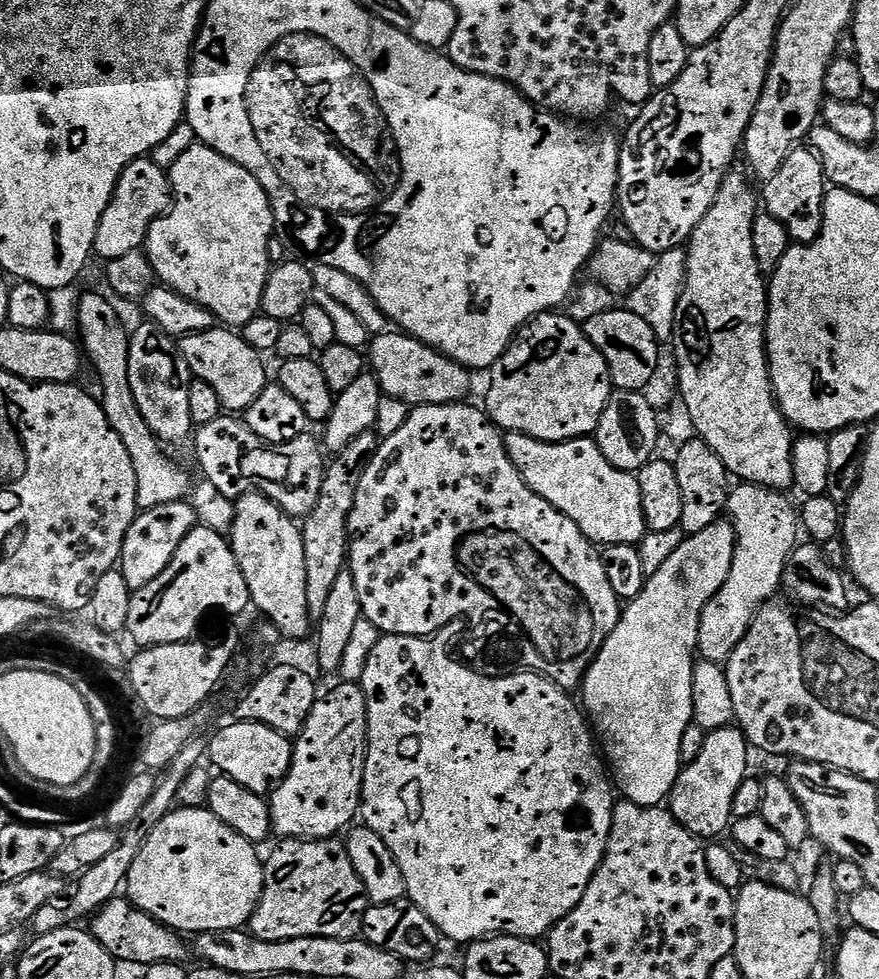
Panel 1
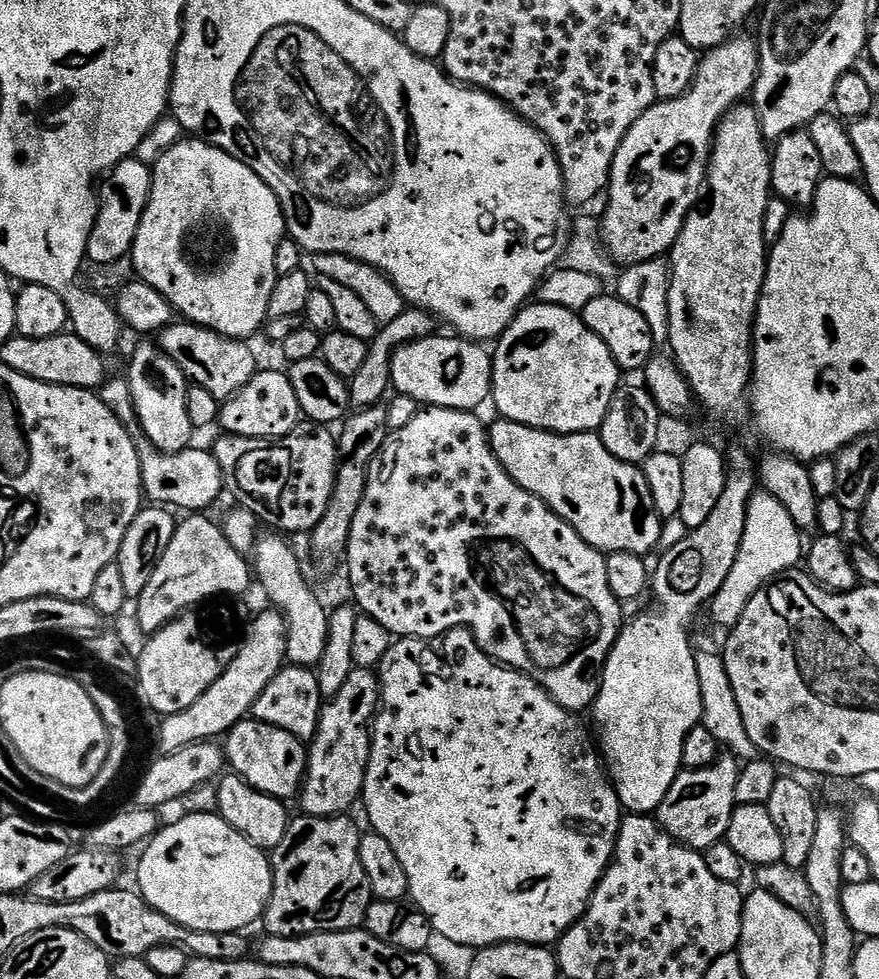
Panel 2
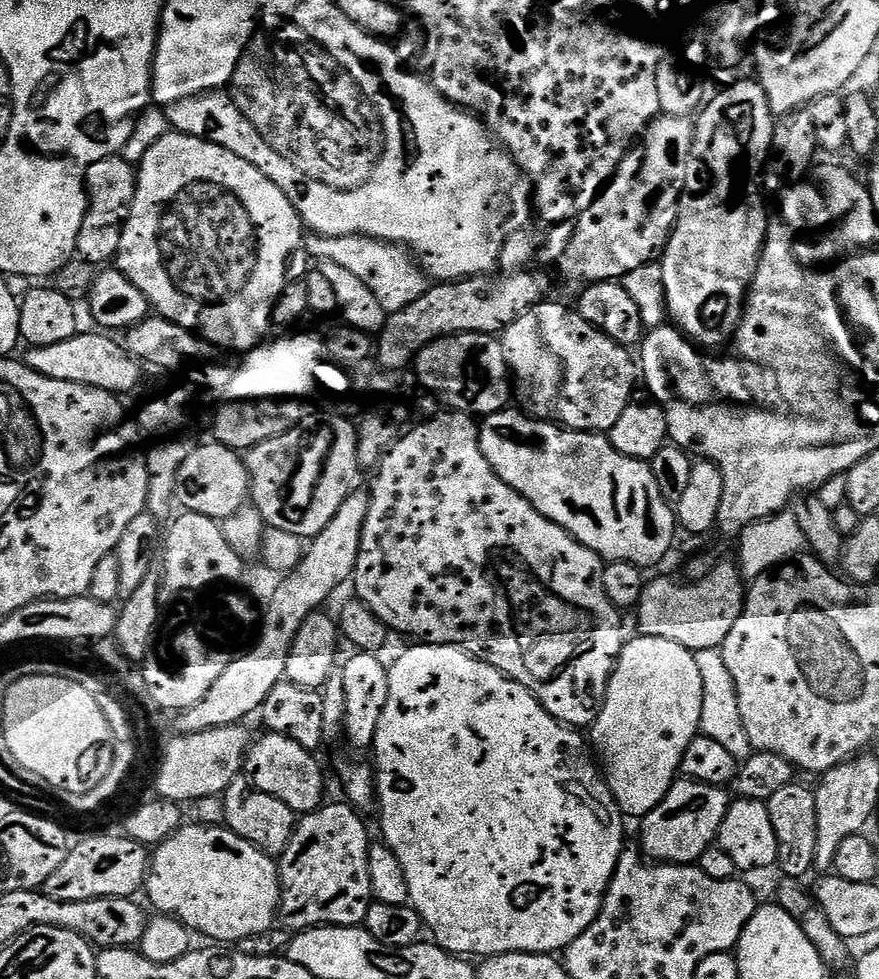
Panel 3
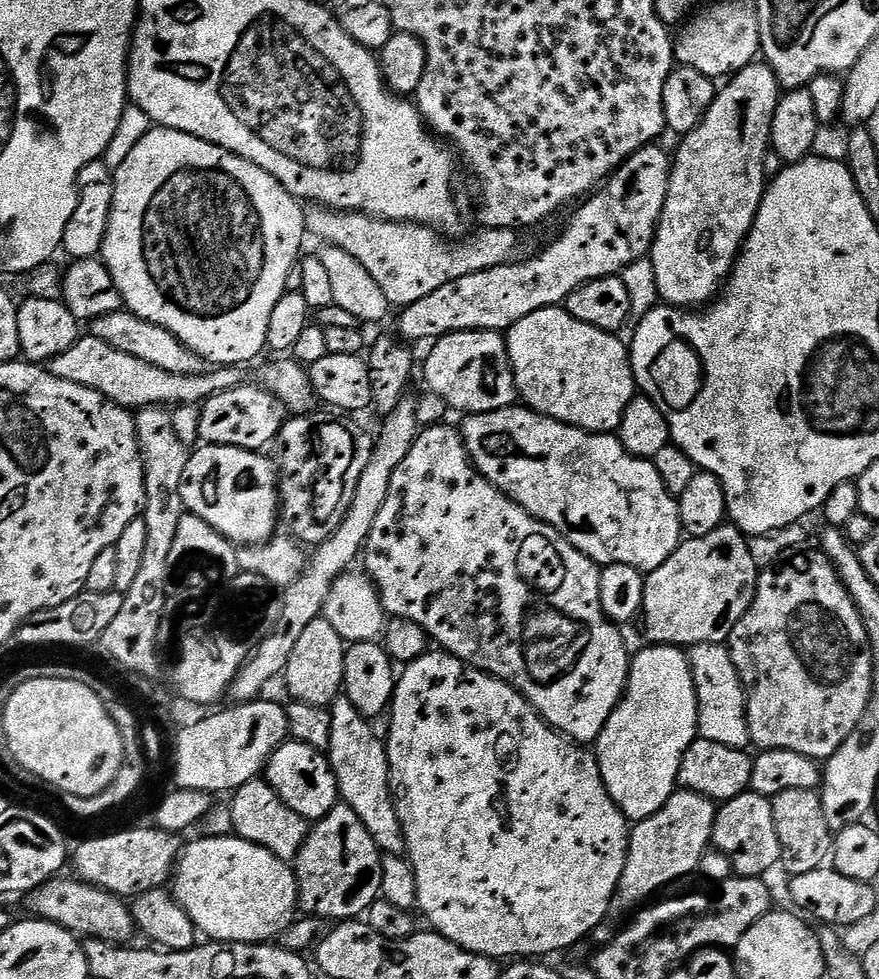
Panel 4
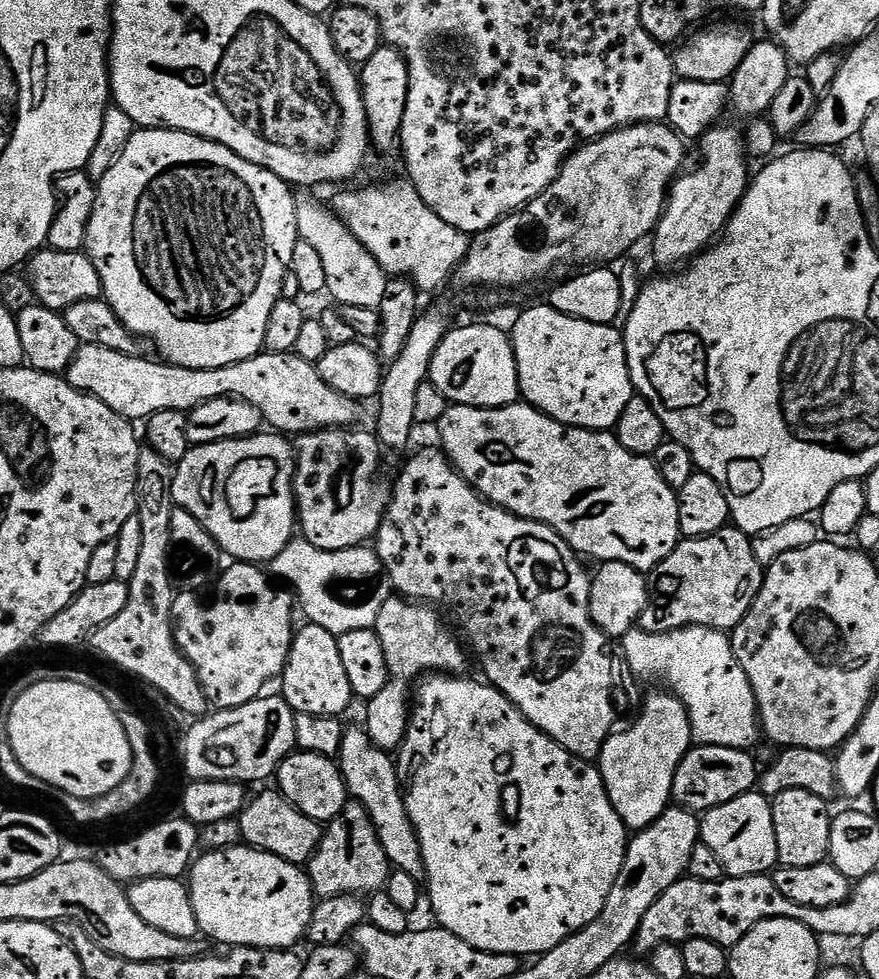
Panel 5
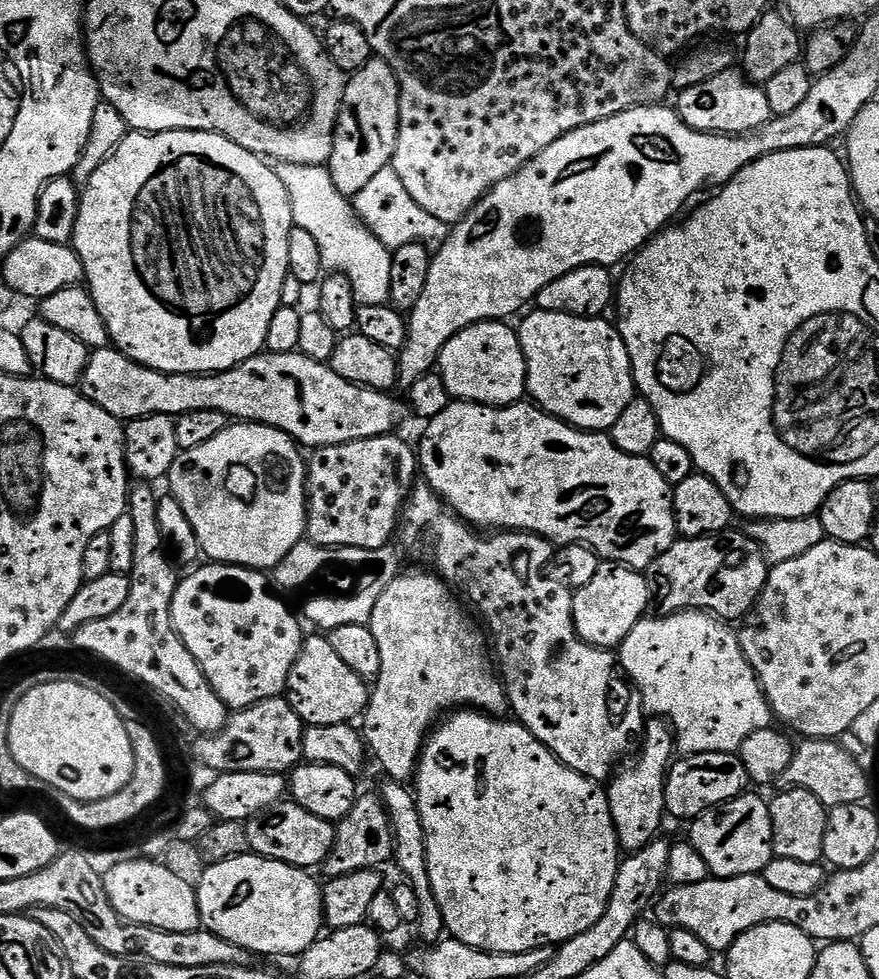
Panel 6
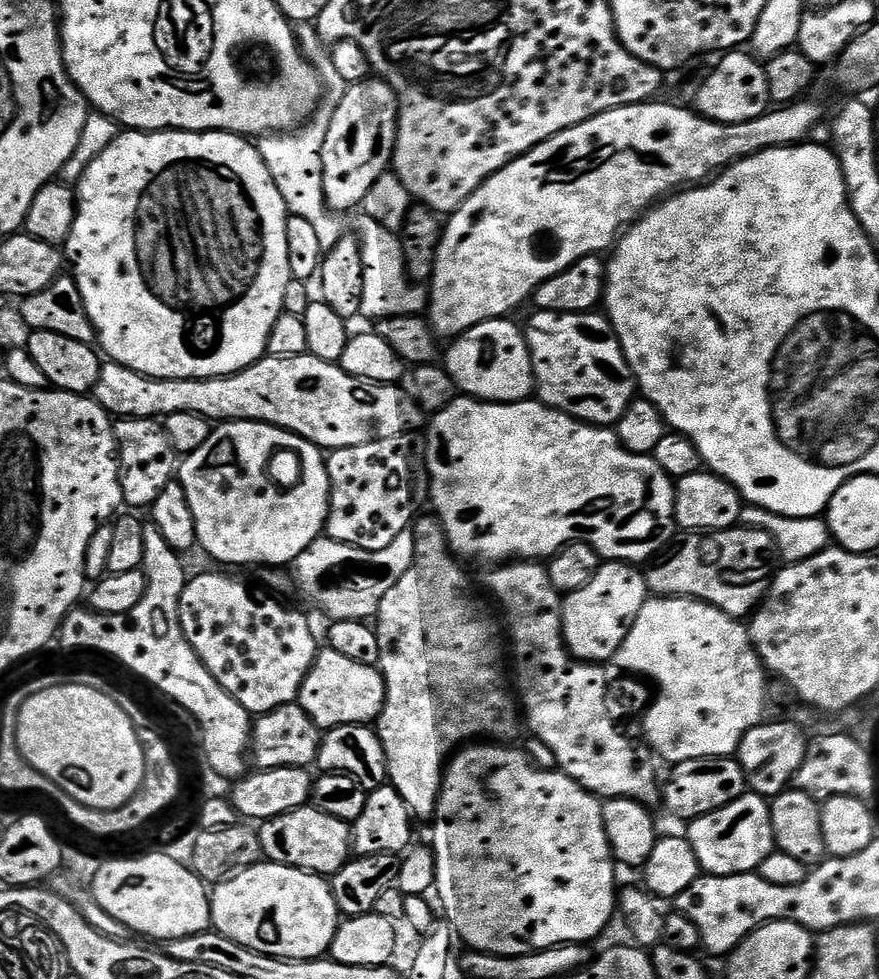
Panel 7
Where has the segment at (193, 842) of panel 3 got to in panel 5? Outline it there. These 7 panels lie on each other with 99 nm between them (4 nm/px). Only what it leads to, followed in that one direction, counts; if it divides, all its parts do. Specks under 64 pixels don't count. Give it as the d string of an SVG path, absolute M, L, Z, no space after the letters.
M227 848L197 855L187 873L186 883L200 932L220 944L228 944L224 946L292 950L297 947L295 944L299 940L303 941L307 937L314 893L308 873L301 865L291 864L269 852L260 852L257 848Z

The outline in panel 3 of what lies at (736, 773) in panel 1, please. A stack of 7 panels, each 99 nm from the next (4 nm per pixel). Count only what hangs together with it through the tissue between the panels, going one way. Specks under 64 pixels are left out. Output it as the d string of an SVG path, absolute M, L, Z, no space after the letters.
M680 778L672 785L672 789L664 795L664 801L654 810L650 810L647 816L643 817L640 828L640 844L643 855L652 862L663 862L666 864L696 864L700 855L707 848L717 843L720 827L728 813L730 803L730 792L727 787L718 784L703 784L697 780Z

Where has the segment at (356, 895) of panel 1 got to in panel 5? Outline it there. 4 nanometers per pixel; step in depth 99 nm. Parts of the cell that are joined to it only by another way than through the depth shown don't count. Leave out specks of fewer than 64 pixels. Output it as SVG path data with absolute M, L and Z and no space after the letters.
M349 802L334 819L327 821L324 836L316 853L306 865L313 893L317 897L338 894L371 894L381 891L388 883L390 863L382 848L374 822L362 805Z

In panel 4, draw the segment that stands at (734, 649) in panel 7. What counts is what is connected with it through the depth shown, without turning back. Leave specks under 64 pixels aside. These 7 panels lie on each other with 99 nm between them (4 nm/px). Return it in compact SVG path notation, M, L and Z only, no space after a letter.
M697 644L691 649L690 663L692 676L696 679L699 739L747 749L752 735L748 729L744 684L736 673L731 652L724 644Z

